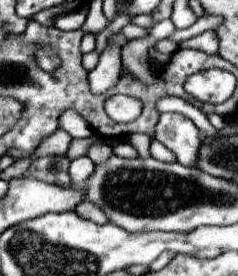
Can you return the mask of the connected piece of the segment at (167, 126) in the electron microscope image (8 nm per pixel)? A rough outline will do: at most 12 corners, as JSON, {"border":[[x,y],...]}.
{"border":[[161,114],[155,140],[195,166],[199,130],[183,114]]}

